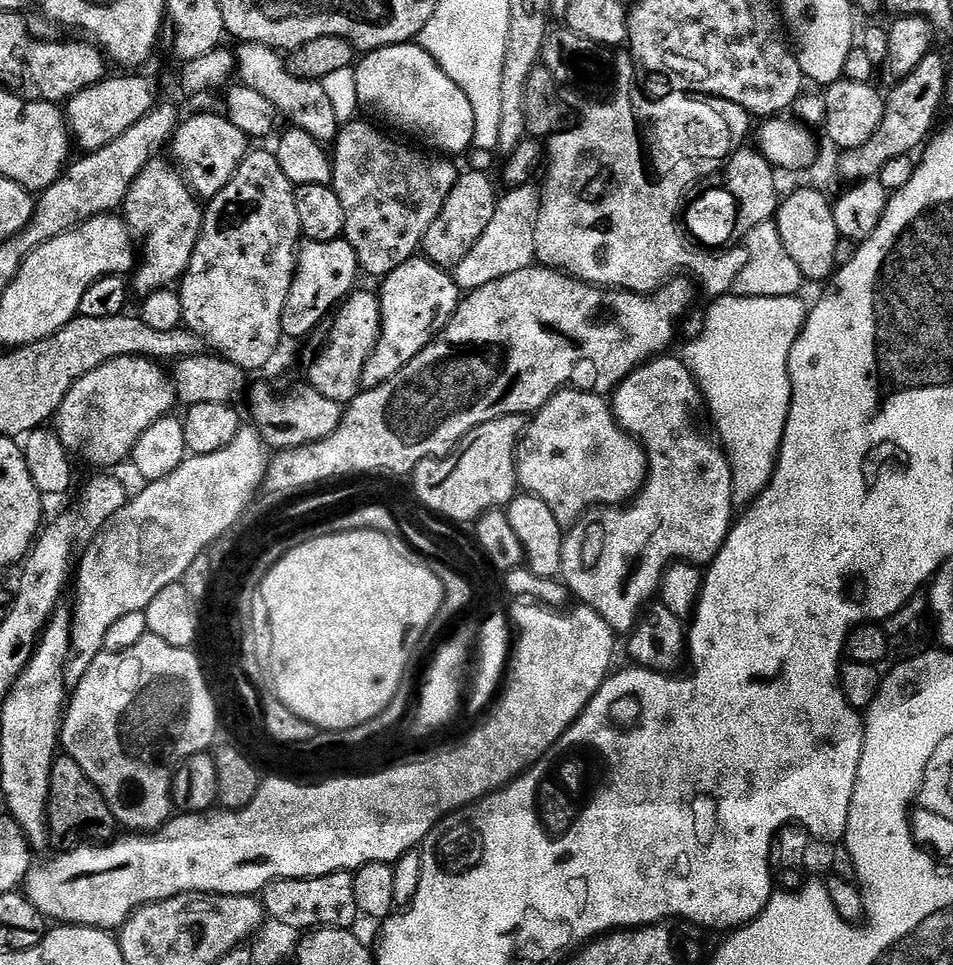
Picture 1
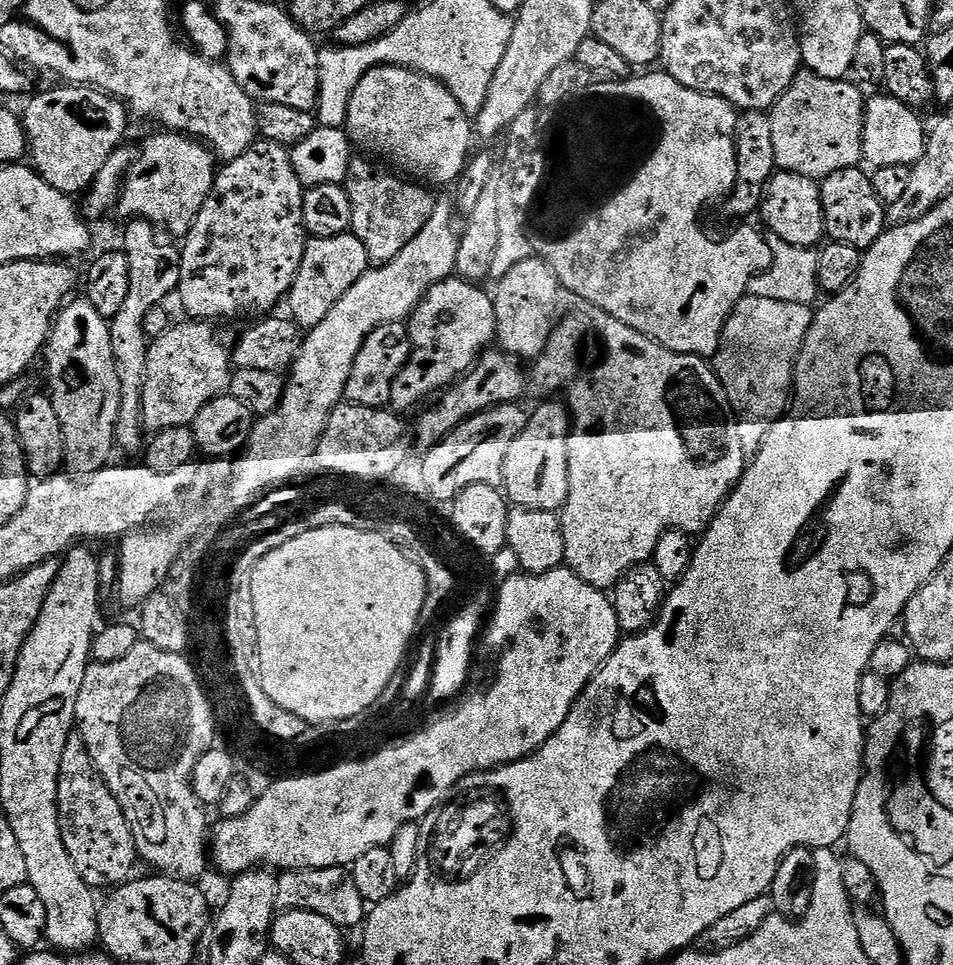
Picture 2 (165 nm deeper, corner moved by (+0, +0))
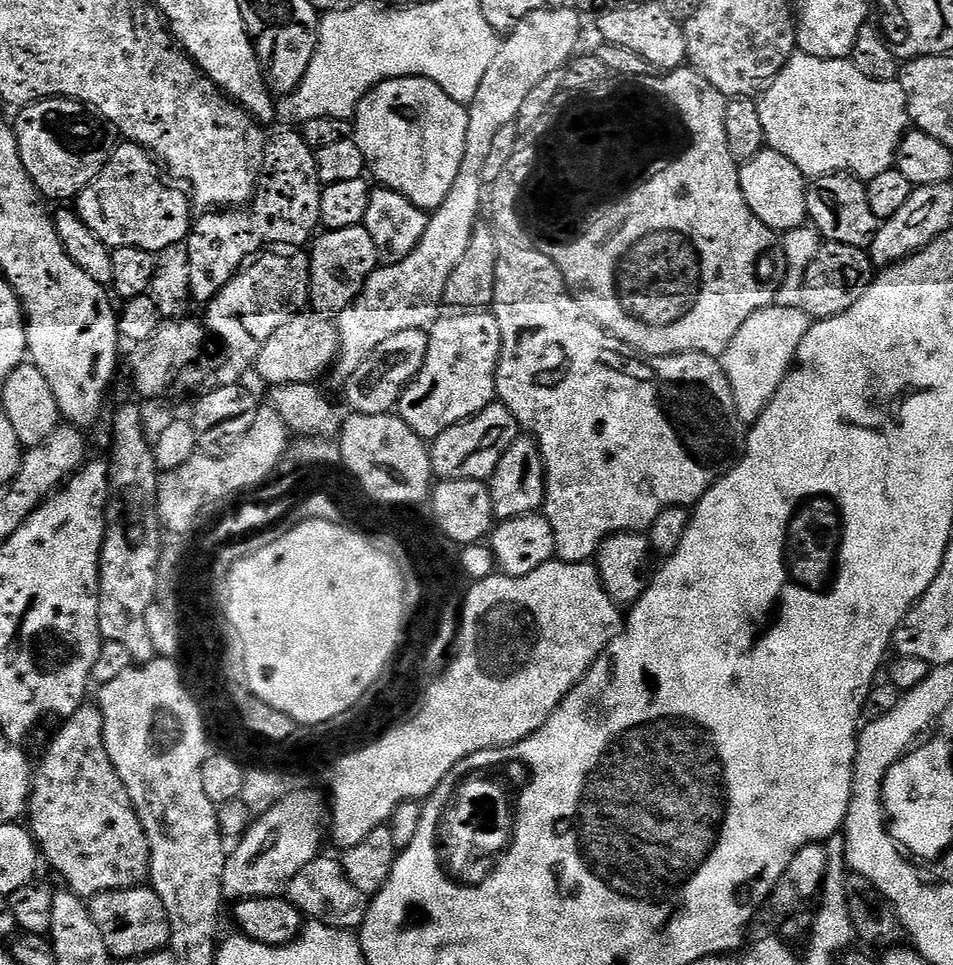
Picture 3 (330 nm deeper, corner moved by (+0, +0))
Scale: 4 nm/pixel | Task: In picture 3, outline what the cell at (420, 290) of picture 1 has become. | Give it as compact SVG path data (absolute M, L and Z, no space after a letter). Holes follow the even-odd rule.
M465 308L463 310L448 310L436 317L428 332L428 350L426 362L422 370L408 383L400 403L398 415L400 419L414 430L425 442L438 439L446 430L455 424L461 424L471 416L477 416L486 410L497 399L496 394L496 367L500 365L500 347L502 334L495 316L491 311L479 308Z

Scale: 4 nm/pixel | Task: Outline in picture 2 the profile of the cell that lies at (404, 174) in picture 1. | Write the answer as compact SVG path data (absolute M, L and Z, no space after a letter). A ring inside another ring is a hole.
M353 158L348 177L343 182L352 207L351 235L363 242L369 261L376 266L383 266L398 258L398 254L402 254L408 243L428 225L436 210L437 201L432 200L427 187L396 176L391 176L386 169L368 160Z

